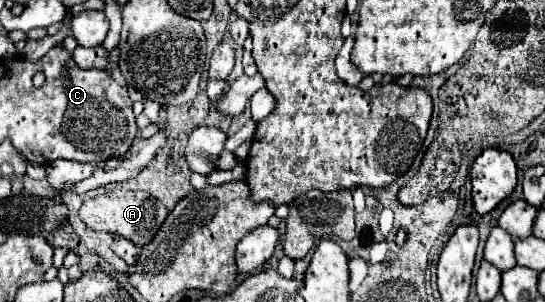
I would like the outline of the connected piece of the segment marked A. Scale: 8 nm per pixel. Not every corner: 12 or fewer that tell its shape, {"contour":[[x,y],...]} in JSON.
{"contour":[[112,190],[86,200],[88,228],[136,246],[160,230],[168,208],[148,192]]}

